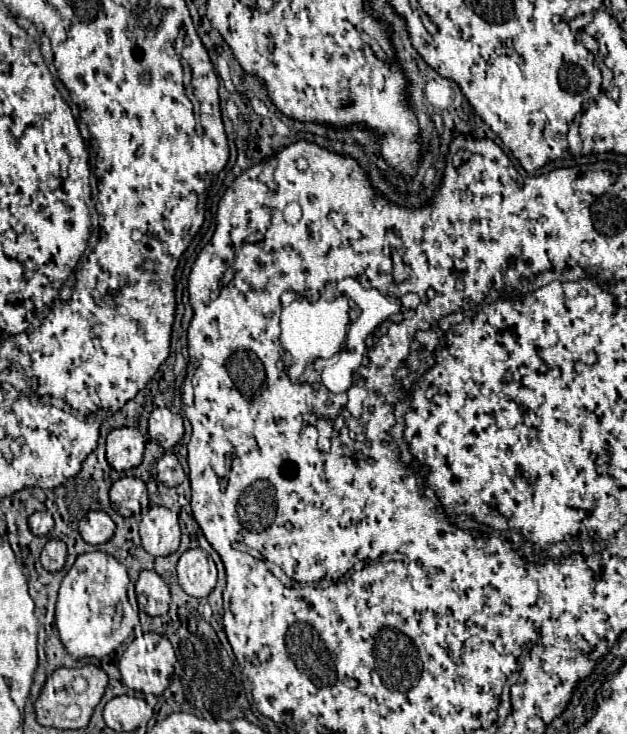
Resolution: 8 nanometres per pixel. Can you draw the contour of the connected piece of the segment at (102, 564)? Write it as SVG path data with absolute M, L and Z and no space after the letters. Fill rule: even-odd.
M94 550L76 558L62 580L56 602L58 636L74 660L104 658L132 634L134 610L126 598L128 582L126 568L106 552Z

